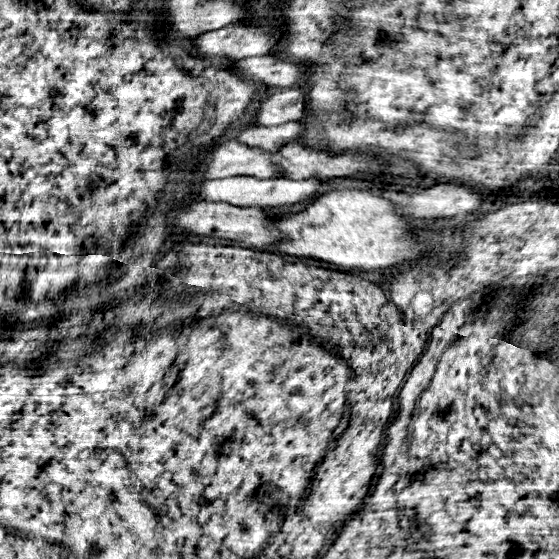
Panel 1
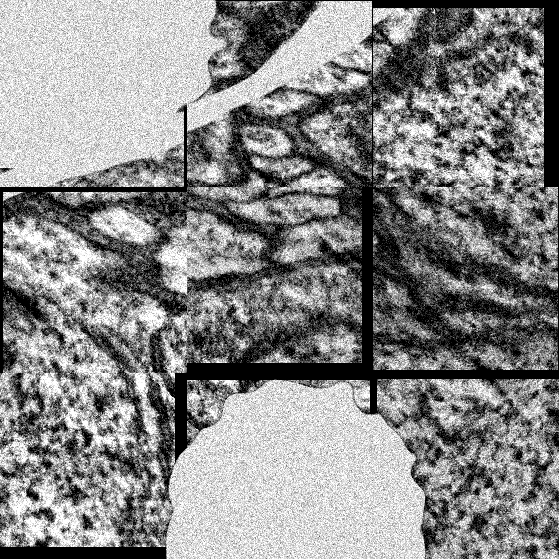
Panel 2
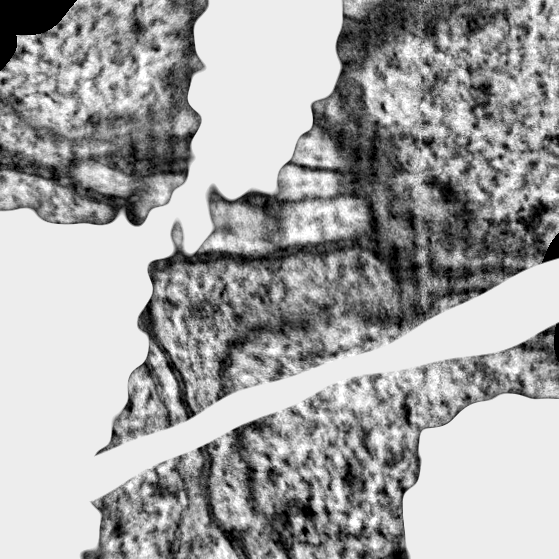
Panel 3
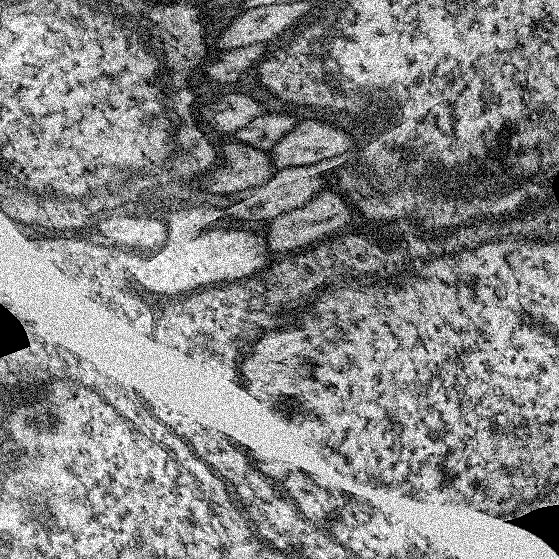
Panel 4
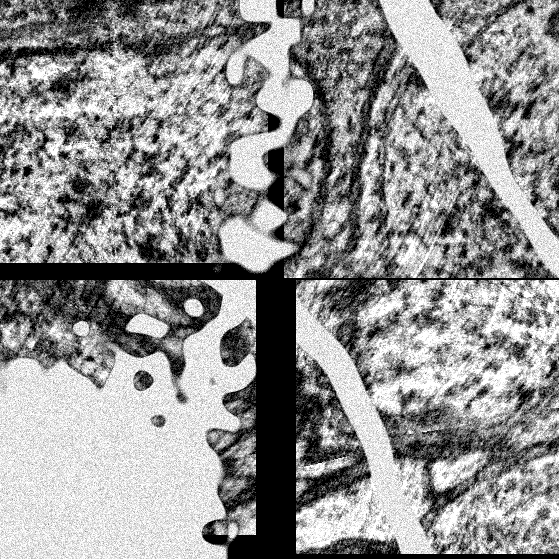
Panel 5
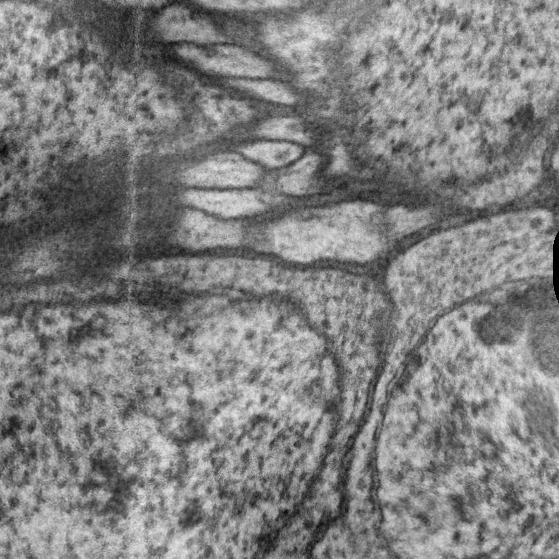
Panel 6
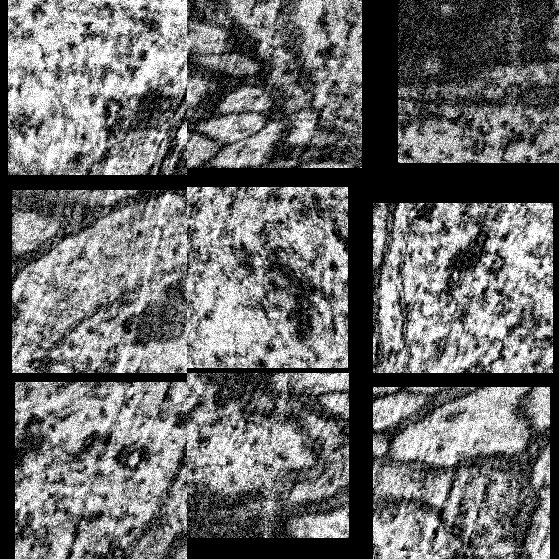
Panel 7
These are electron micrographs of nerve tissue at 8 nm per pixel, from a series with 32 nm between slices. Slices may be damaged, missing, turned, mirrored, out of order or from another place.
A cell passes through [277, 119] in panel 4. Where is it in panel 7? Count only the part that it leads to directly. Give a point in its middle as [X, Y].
[233, 128]

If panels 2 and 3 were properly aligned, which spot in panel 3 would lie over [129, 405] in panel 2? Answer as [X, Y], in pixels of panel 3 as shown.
[158, 407]

